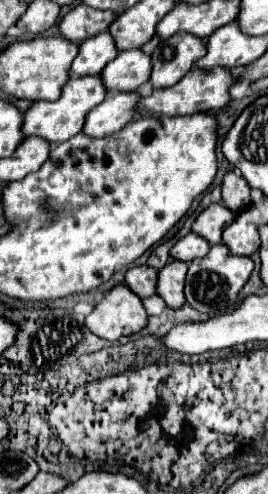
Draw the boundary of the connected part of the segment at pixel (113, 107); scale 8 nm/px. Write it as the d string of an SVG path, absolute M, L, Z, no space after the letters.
M119 92L113 98L103 100L87 114L81 132L91 138L105 138L121 130L127 122L135 120L139 98L137 92Z

